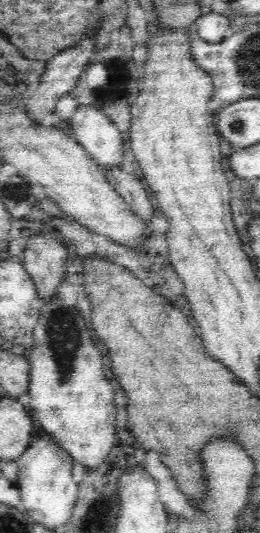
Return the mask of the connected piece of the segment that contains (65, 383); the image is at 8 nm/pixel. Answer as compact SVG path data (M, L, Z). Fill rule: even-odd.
M54 296L52 299L49 299L48 302L43 303L43 309L40 310L38 315L37 323L33 328L33 345L31 346L32 353L29 356L29 390L27 391L31 398L31 408L34 411L34 414L38 418L38 421L41 424L42 430L57 443L57 446L60 446L67 454L70 454L73 462L80 463L83 465L86 470L94 470L98 464L106 462L106 457L108 457L115 439L115 421L116 416L116 407L115 407L115 397L114 392L112 391L115 387L114 384L108 384L110 380L102 378L106 376L106 370L104 370L104 356L102 352L98 350L98 342L92 332L90 326L86 326L86 321L80 313L78 307L69 308L61 299L61 296Z

